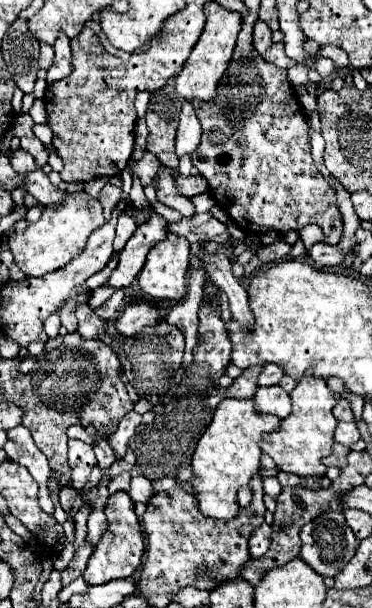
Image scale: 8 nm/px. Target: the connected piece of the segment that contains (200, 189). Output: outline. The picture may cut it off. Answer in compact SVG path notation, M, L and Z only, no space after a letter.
M175 171L175 185L177 189L181 189L181 193L185 197L193 197L193 195L199 195L199 193L207 193L209 187L207 187L207 181L201 177L201 175L189 175L189 177L183 177L179 171Z

